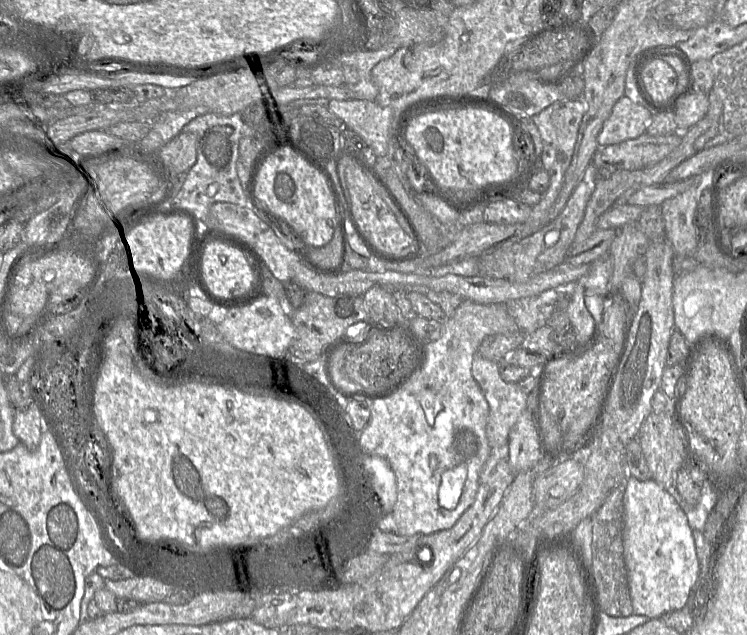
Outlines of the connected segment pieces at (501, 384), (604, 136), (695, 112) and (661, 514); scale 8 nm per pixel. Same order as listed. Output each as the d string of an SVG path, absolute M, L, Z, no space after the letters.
M478 352L475 354L471 374L481 389L489 406L489 414L486 423L486 436L491 446L508 446L509 433L519 416L527 409L527 395L518 384L508 383L500 375L498 362L486 359Z
M621 97L598 135L599 147L635 139L647 132L654 110Z
M693 90L681 96L676 104L676 133L682 135L703 119L708 113L709 103L707 94L701 90Z
M630 475L627 478L623 503L623 554L634 614L659 619L668 612L688 608L690 601L692 605L698 605L700 600L695 600L695 589L703 570L693 530L683 509L674 497L652 478L641 481Z

